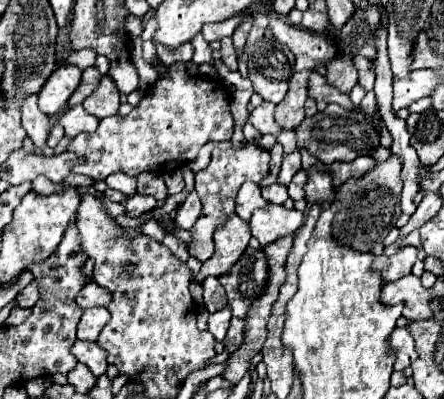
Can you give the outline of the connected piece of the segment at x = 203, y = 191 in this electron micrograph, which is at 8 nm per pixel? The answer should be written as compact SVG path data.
M246 144L244 148L228 148L220 150L214 148L212 152L212 162L208 168L196 172L196 192L202 200L202 214L192 226L192 242L188 244L188 252L196 256L200 262L208 260L212 256L212 236L214 232L226 224L228 216L234 214L236 208L236 194L244 182L254 182L260 184L268 174L270 174L270 152L256 146L256 144Z

